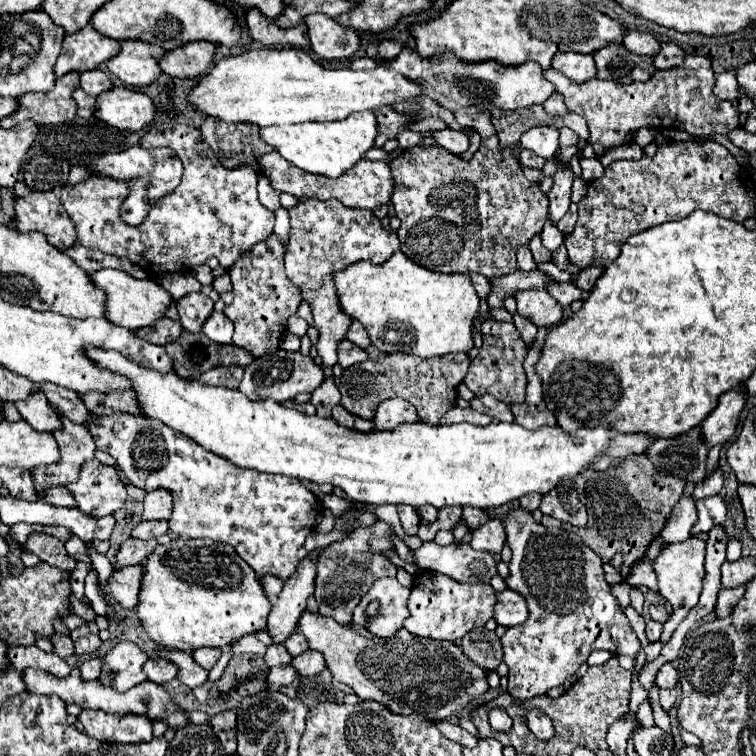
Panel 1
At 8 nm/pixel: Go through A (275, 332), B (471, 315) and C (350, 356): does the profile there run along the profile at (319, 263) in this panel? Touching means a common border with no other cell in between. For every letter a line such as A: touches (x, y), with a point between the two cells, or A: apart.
A: touches (287, 276)
B: touches (347, 267)
C: touches (337, 349)

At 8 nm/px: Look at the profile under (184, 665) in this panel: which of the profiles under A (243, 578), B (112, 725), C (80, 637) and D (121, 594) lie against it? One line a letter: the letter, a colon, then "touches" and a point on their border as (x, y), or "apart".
A: touches (177, 649)
B: apart
C: apart
D: apart

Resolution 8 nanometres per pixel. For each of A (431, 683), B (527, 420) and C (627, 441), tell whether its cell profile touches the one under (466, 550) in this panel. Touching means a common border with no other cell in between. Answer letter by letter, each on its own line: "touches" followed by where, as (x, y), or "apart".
A: apart
B: apart
C: apart

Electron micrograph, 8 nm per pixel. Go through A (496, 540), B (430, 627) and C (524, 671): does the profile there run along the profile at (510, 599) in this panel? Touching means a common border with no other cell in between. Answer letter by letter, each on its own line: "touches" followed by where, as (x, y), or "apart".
A: apart
B: touches (495, 604)
C: touches (527, 607)

